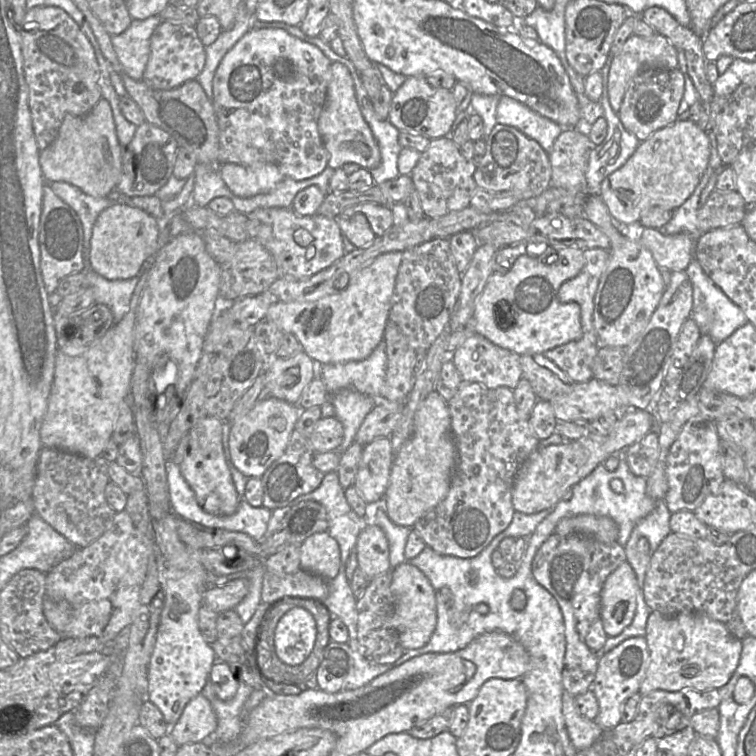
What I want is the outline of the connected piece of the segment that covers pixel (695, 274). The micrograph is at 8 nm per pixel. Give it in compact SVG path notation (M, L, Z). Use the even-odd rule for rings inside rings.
M696 258L691 261L686 269L686 273L691 282L693 291L693 306L690 318L696 322L702 335L708 335L714 344L717 345L748 322L747 316L741 308L733 303L723 291L712 282Z

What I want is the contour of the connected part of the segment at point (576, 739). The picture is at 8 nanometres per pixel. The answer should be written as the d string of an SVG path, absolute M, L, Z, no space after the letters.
M567 692L563 694L562 713L569 738L578 752L589 748L605 732L596 720L589 720L578 712L575 697Z

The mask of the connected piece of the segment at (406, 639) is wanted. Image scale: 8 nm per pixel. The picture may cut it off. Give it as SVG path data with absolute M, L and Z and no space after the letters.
M404 562L394 567L391 573L391 592L395 599L392 624L398 639L405 649L422 648L433 634L437 623L435 590L427 577L414 565Z

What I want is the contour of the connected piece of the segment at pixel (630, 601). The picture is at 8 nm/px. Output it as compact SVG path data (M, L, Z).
M626 561L606 578L601 593L600 619L609 637L620 635L633 621L638 585Z

